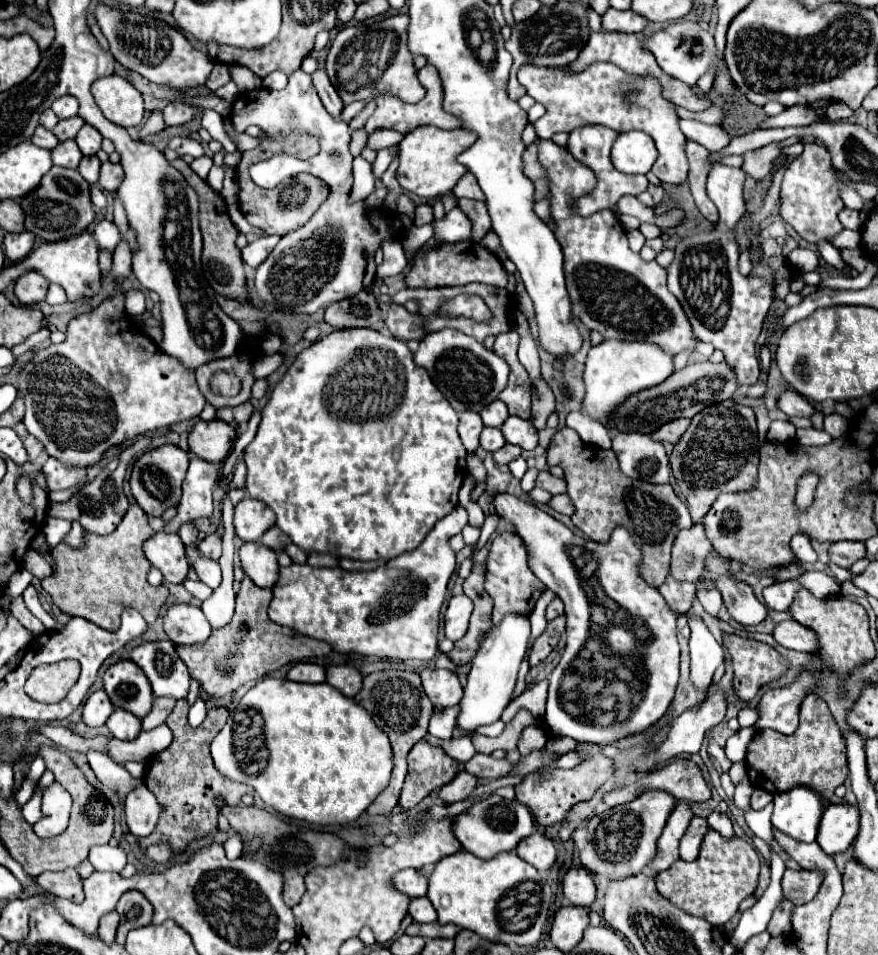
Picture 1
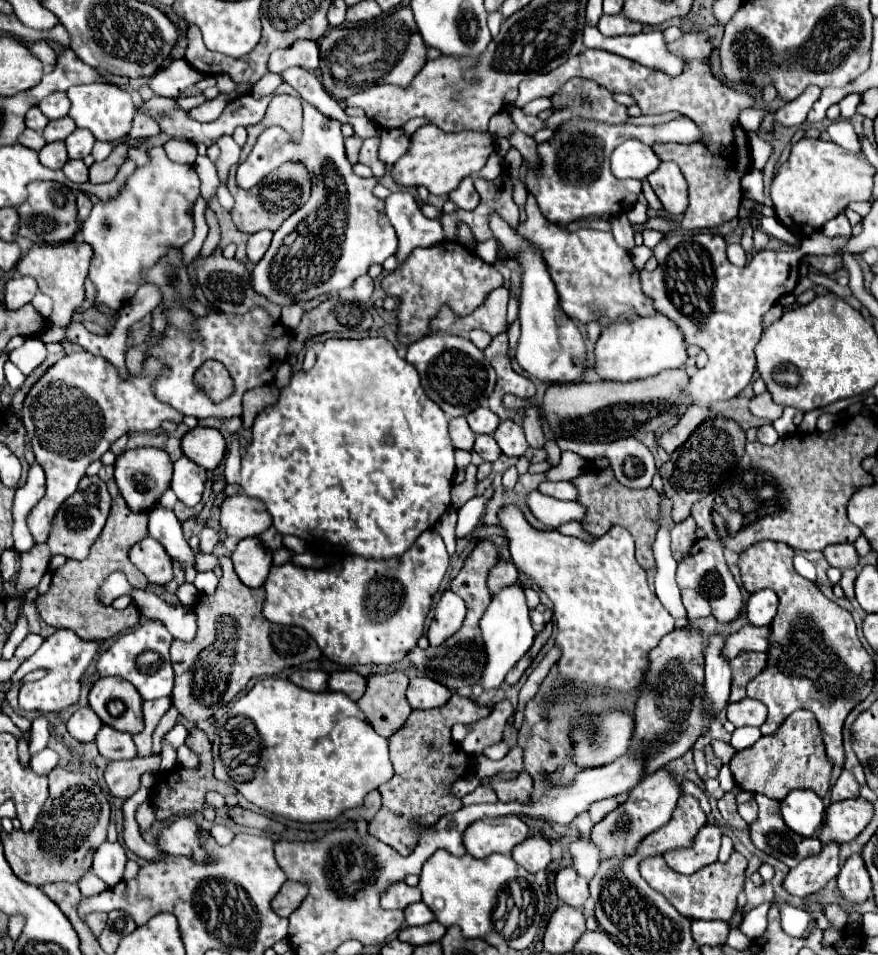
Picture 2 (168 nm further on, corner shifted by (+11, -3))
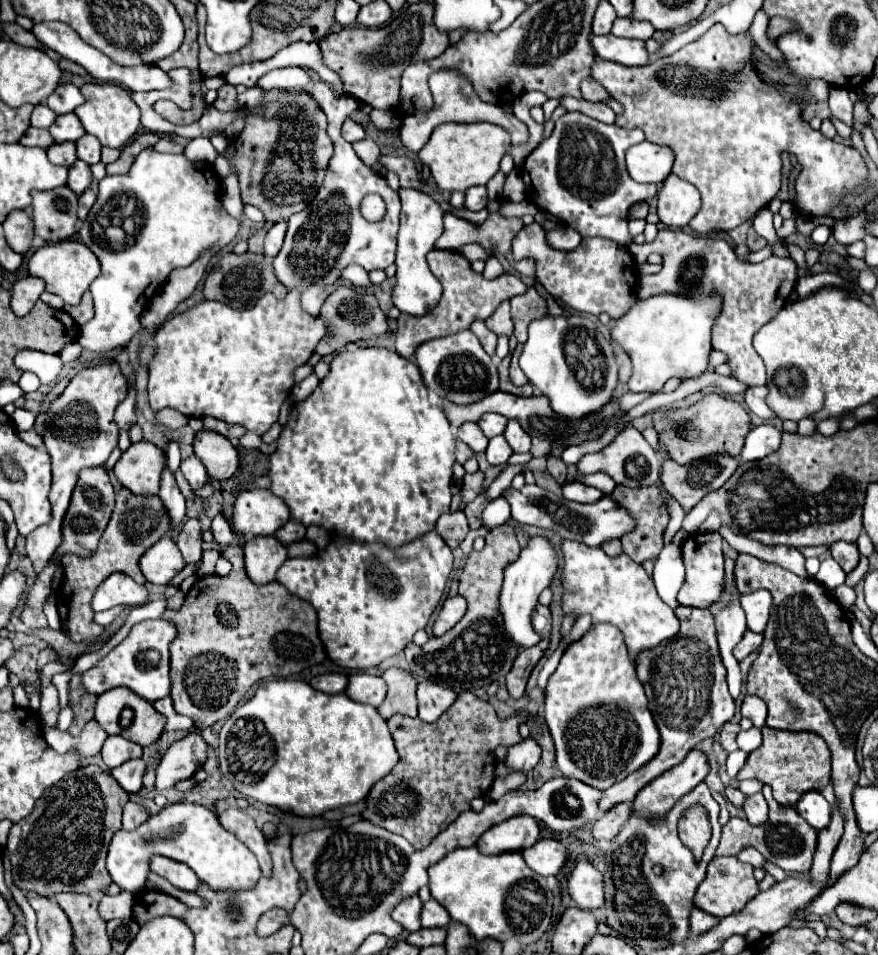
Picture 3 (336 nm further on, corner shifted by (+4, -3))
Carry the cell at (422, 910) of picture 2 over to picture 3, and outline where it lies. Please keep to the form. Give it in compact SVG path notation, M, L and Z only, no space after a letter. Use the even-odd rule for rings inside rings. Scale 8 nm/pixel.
M429 899L427 903L423 903L423 911L421 911L423 927L445 927L449 923L451 923L451 917L435 899Z

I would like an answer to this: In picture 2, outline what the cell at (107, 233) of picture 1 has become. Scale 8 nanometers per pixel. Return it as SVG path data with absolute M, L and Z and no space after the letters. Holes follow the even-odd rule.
M162 147L148 149L150 161L144 167L138 167L124 183L124 187L118 189L118 195L106 203L96 203L92 207L90 217L82 223L82 239L84 243L92 245L94 257L90 263L90 281L96 287L96 299L94 307L100 305L120 311L126 301L130 301L140 285L144 285L142 273L150 267L154 267L170 247L182 249L194 235L194 219L192 219L192 207L200 195L200 179L192 165L174 163L168 159Z

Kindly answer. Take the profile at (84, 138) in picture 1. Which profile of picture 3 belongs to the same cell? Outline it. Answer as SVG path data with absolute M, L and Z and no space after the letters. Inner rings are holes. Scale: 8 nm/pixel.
M85 133L77 143L77 157L89 165L93 163L99 163L99 157L101 157L101 143L99 139L95 139L93 135Z

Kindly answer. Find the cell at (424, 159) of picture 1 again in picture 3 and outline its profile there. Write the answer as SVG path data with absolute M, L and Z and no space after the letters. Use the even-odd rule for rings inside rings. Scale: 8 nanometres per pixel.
M445 123L431 133L427 145L419 151L419 161L429 167L431 177L441 191L465 191L471 185L485 185L499 171L499 163L509 145L509 133L493 123Z

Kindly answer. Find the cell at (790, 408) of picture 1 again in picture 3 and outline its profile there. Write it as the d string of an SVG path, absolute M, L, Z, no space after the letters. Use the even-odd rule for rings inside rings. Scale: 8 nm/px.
M749 387L745 393L745 403L747 407L761 419L775 419L777 415L771 411L771 407L767 407L767 387Z

